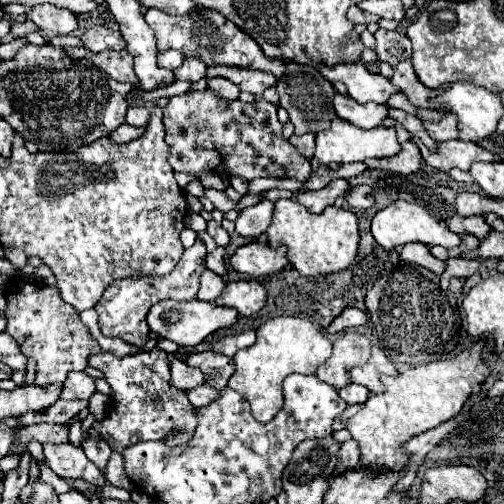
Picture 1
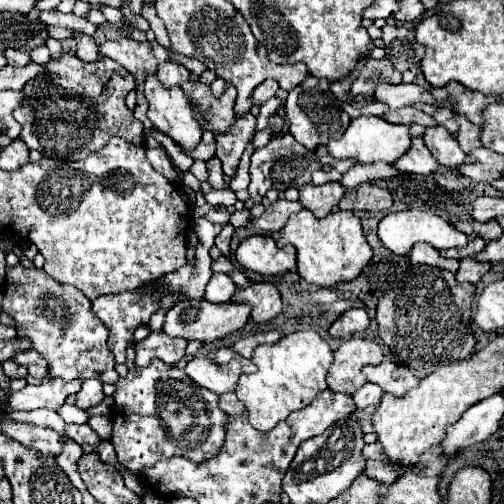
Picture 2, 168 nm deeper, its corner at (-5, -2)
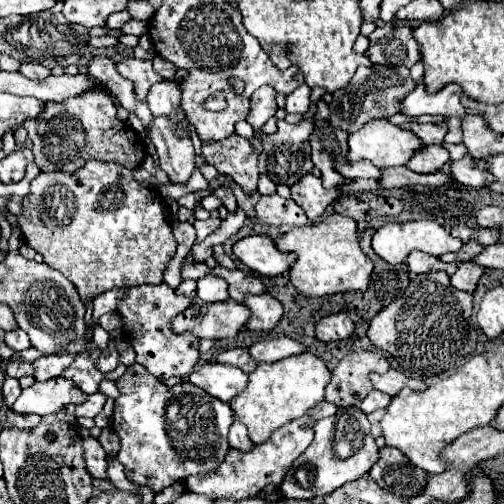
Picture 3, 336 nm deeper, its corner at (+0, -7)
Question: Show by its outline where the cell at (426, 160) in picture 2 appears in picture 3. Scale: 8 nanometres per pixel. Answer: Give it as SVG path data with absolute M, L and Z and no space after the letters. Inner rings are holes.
M422 146L410 160L408 160L408 168L412 172L418 172L418 174L432 174L432 172L438 172L444 164L448 164L450 156L446 152L446 148L442 146Z

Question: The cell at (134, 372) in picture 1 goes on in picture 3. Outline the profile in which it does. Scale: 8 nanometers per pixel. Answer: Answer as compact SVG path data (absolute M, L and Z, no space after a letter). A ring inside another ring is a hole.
M132 364L118 380L116 386L120 390L120 396L114 400L114 414L112 414L112 430L120 438L120 452L118 460L124 464L124 474L128 480L140 486L148 486L154 492L164 490L166 486L184 480L192 474L210 472L216 468L226 452L228 452L228 428L234 420L234 412L228 402L222 402L218 398L208 396L206 392L198 390L190 382L180 382L172 388L168 388L164 382L154 378L146 368L140 364Z

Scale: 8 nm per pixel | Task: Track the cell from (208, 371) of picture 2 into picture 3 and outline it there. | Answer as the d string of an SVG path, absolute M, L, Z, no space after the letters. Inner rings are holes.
M208 362L208 364L200 366L198 370L194 370L188 376L188 380L194 386L208 392L210 396L214 396L222 402L230 402L238 392L242 392L248 376L236 366Z

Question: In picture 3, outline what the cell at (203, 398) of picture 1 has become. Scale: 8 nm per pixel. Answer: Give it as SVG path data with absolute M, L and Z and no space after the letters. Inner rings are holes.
M234 418L232 426L230 426L230 438L228 440L230 440L232 448L238 448L238 450L252 448L252 442L250 442L250 438L246 434L246 426L238 418Z

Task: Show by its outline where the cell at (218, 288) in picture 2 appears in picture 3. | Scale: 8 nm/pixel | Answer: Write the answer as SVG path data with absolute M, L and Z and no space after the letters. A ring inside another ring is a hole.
M204 276L198 280L198 298L202 302L226 302L228 284L218 276Z

